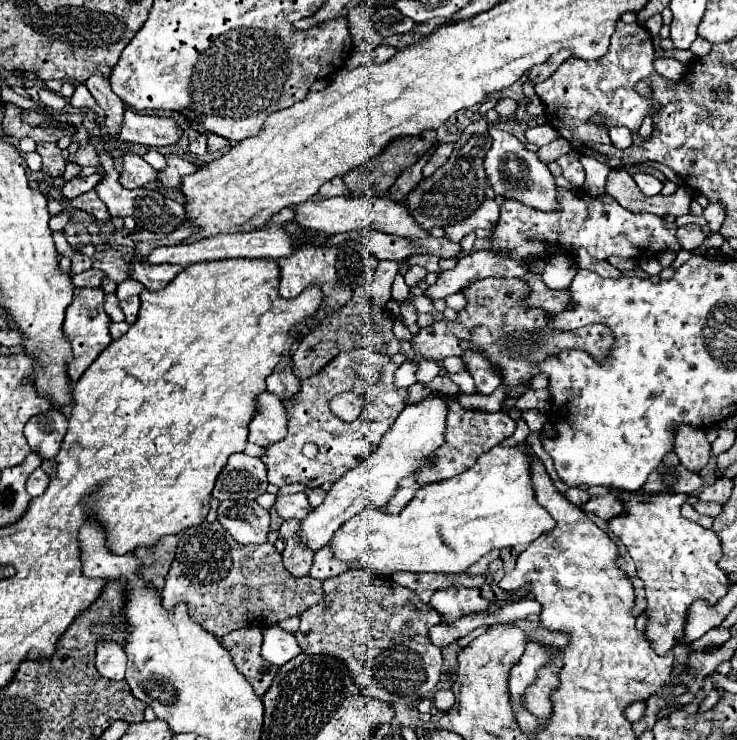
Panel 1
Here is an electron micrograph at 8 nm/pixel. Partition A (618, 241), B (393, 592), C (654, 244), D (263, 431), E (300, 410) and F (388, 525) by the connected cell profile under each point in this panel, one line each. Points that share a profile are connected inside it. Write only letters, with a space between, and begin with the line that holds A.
A C
B
D
E
F

